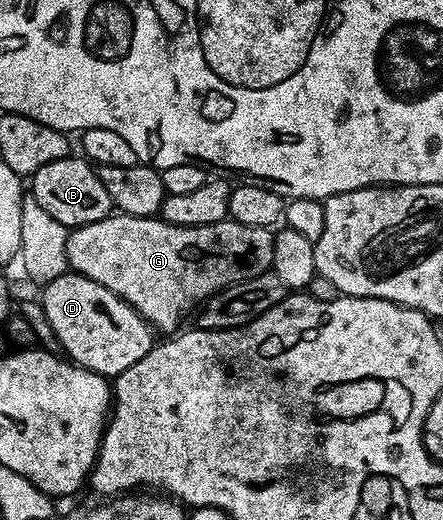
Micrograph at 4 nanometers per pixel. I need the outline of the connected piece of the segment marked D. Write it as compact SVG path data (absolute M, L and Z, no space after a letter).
M67 271L52 279L47 285L41 286L40 300L44 307L44 315L48 315L48 323L52 323L52 331L56 331L61 352L75 365L81 365L94 373L101 373L107 379L113 379L119 373L128 371L132 363L140 363L140 359L144 359L144 355L148 355L148 351L155 347L156 333L150 328L150 324L127 301L120 299L120 295L108 291L108 287L84 275Z

